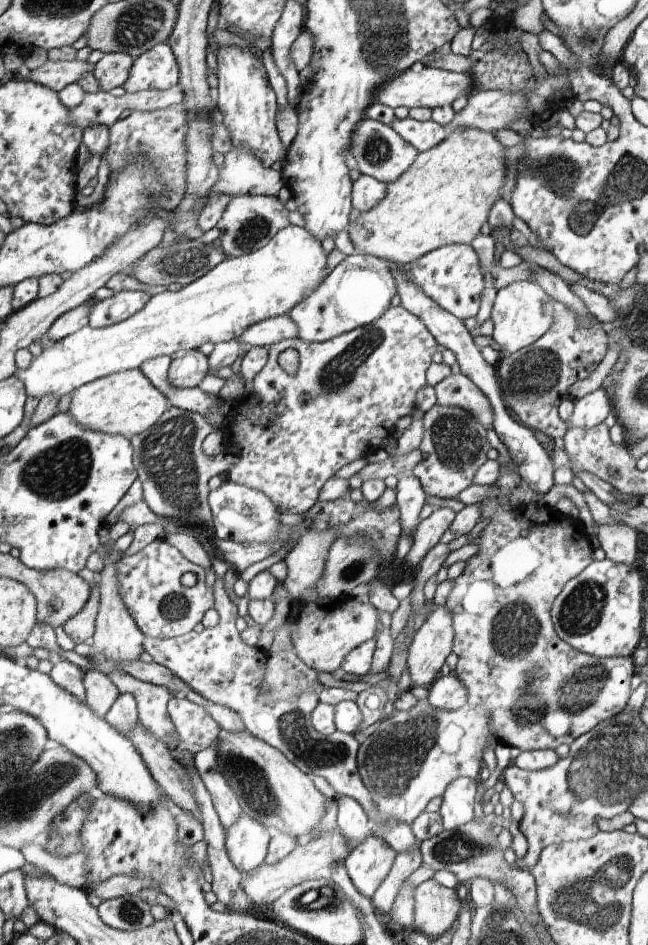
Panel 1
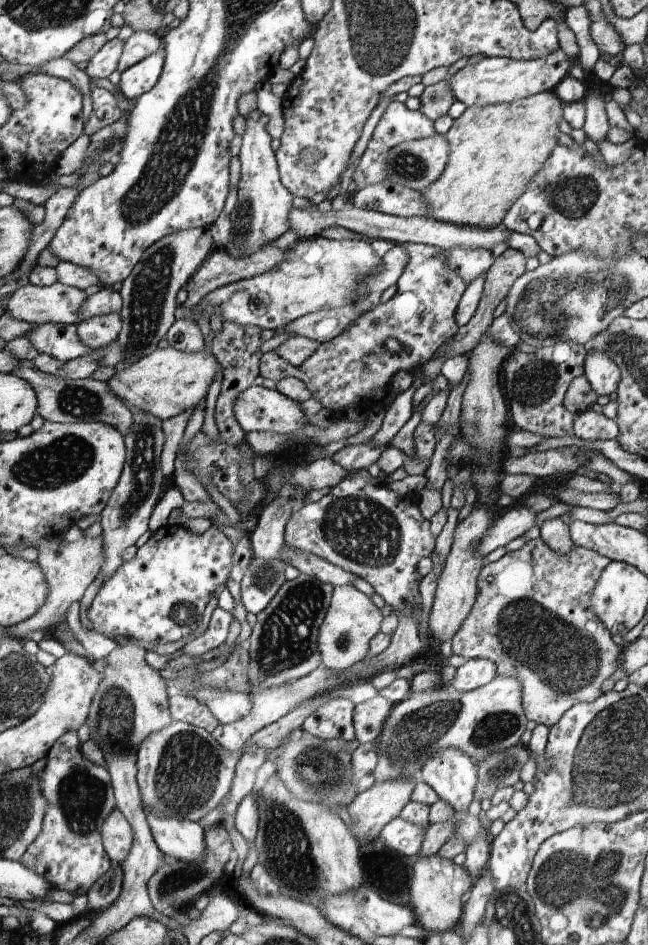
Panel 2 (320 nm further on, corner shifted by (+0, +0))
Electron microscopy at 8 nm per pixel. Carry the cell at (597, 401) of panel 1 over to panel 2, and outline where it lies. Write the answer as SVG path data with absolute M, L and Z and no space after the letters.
M589 348L583 367L584 375L598 396L612 394L622 380L620 367L615 359L604 351Z

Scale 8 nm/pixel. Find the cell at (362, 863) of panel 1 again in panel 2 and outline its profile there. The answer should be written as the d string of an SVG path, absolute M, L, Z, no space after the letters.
M396 817L379 832L379 836L389 848L394 848L404 856L418 855L428 828L414 824L406 818Z

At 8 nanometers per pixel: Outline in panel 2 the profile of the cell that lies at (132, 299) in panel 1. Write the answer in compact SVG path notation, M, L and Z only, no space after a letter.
M110 313L82 319L76 324L76 330L82 344L89 349L100 349L117 340L122 326L122 316Z

